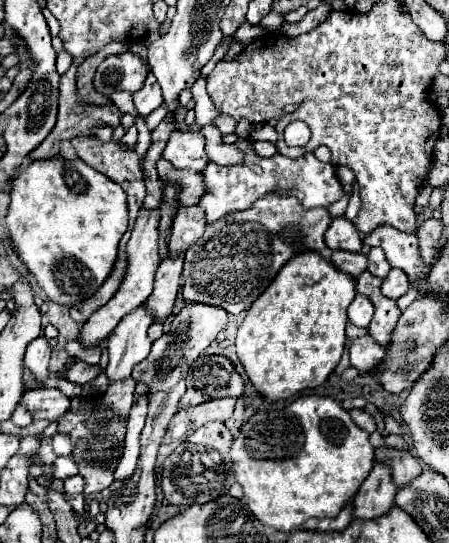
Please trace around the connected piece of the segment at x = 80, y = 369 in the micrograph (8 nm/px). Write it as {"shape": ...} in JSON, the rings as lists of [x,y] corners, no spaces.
{"shape":[[[81,360],[81,362],[77,362],[77,364],[75,364],[75,368],[71,368],[71,370],[67,372],[67,380],[83,386],[83,384],[87,384],[87,382],[95,380],[99,374],[101,374],[99,364],[87,364],[87,362],[83,362],[83,360]]]}

